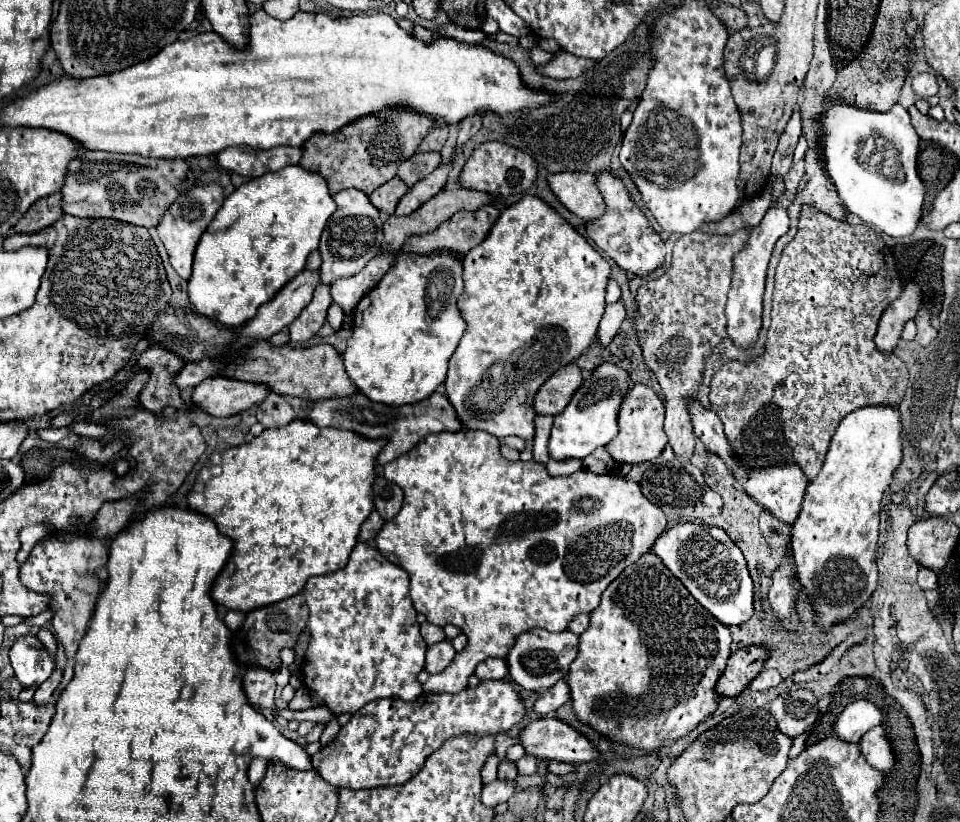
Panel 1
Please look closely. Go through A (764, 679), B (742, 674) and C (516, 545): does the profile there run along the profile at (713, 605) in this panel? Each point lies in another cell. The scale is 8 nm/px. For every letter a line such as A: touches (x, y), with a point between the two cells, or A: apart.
A: apart
B: apart
C: touches (657, 539)

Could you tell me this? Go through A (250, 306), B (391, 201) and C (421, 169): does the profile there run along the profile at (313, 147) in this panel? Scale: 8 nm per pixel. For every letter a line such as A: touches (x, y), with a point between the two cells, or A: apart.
A: touches (319, 175)
B: touches (381, 184)
C: touches (403, 162)

